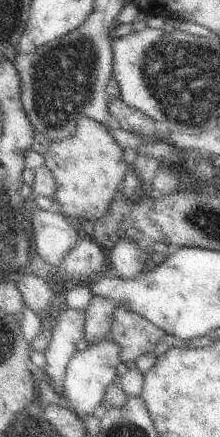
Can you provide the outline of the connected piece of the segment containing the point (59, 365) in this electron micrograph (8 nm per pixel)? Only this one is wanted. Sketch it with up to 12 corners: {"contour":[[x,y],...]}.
{"contour":[[66,308],[54,328],[45,375],[61,388],[85,336],[86,310]]}

